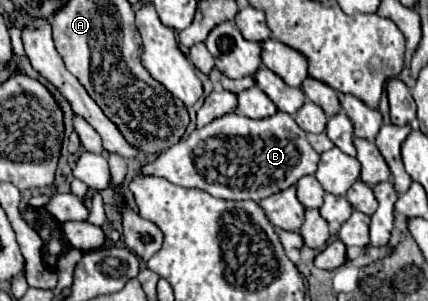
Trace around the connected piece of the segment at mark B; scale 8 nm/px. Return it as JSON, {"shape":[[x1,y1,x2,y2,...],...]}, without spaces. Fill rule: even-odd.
{"shape":[[232,111,172,145,154,163,144,167,144,175,158,175,182,187,196,187,218,199,260,201,288,189,300,177,312,175,316,163,318,153,312,151,306,133,288,113,278,111,268,119,254,121]]}

